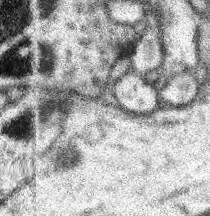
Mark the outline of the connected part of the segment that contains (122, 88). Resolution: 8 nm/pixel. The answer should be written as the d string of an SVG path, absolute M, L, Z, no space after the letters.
M133 69L117 81L114 91L117 105L136 114L150 114L165 105L162 92L154 82L148 82L143 74Z

